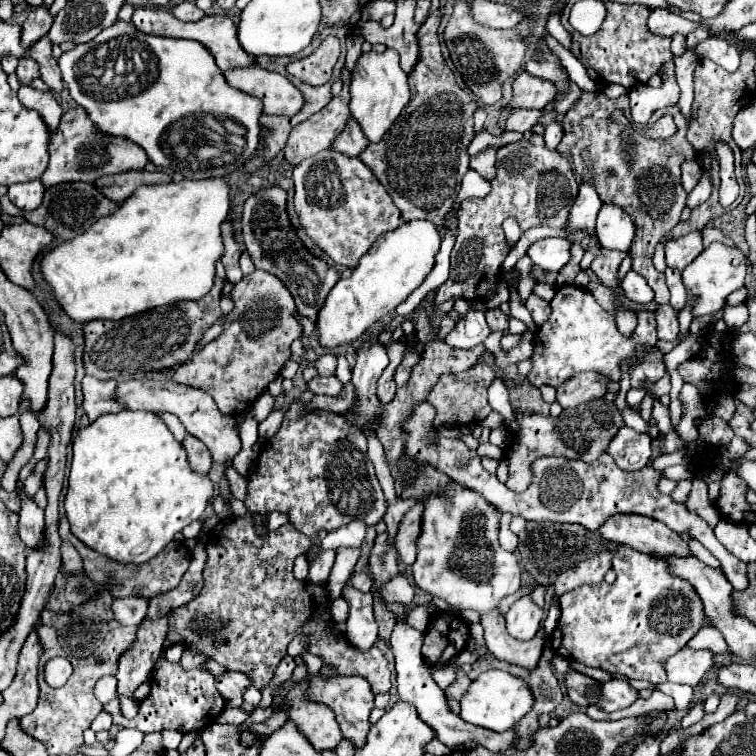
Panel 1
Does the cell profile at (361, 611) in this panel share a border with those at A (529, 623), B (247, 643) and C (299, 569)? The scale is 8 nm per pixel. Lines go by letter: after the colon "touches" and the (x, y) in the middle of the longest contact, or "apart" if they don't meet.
A: apart
B: touches (355, 645)
C: apart

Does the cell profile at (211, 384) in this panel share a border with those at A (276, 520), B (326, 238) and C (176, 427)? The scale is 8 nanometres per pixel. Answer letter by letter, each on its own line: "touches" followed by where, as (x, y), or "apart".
A: apart
B: apart
C: apart

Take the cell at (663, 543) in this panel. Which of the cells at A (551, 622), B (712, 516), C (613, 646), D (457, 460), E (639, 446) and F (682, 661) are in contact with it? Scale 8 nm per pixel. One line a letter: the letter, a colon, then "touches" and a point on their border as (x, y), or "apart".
A: apart
B: apart
C: touches (640, 551)
D: touches (644, 516)
E: apart
F: apart

